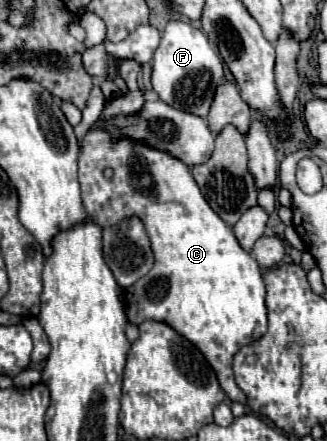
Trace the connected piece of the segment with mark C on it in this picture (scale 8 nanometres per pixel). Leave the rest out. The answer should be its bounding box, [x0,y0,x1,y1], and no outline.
[80,130,266,404]

